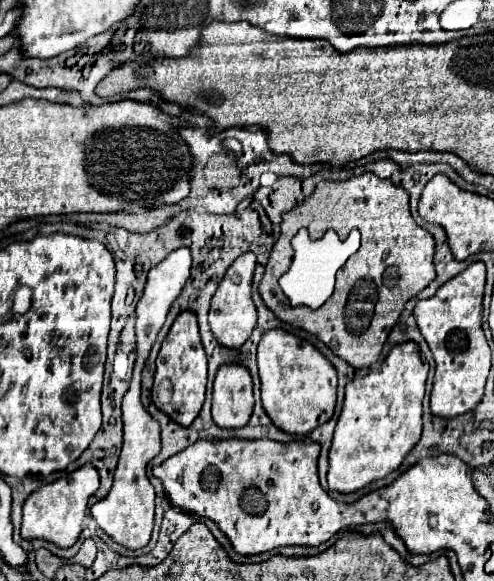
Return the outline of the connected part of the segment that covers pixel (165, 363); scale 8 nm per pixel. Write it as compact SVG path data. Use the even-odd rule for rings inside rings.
M182 312L174 320L174 324L172 324L172 328L170 328L166 340L162 342L160 352L158 352L152 400L174 422L178 422L180 426L190 426L204 404L204 392L206 392L206 354L204 354L200 334L198 334L198 322L196 322L194 314ZM164 378L172 382L172 400L168 404L162 404L156 396L156 388Z

